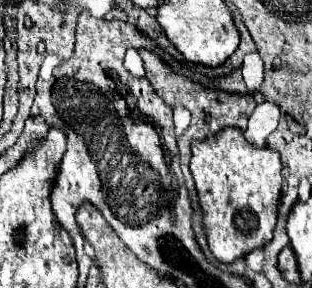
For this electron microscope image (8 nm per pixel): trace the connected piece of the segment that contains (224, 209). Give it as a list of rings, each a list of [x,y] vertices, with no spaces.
[[[225,127],[213,139],[191,145],[191,173],[205,213],[205,229],[211,253],[221,263],[233,263],[273,239],[277,207],[283,185],[281,155],[269,147],[257,149],[243,139],[237,127]]]

